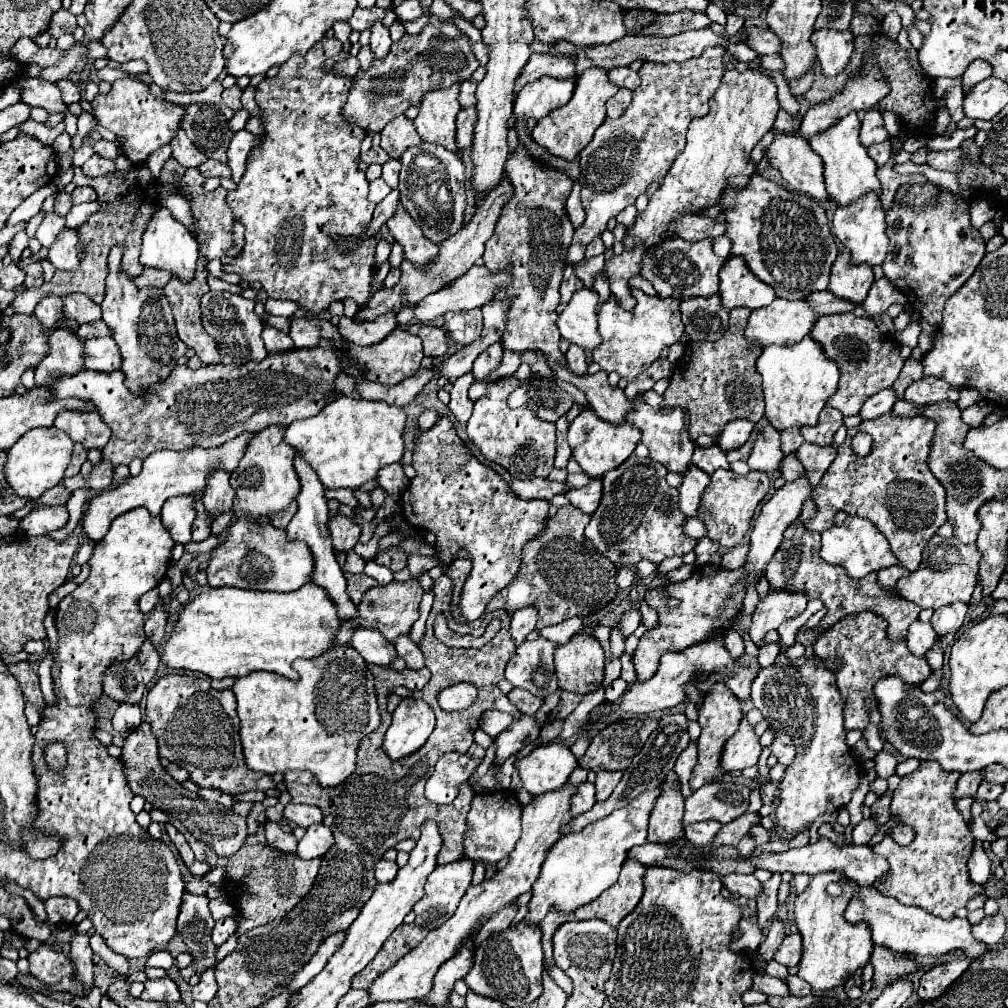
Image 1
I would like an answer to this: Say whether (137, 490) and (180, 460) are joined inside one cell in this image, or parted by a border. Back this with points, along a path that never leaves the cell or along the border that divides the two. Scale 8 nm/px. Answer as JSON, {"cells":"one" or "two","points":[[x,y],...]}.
{"cells":"one","points":[[158,475]]}

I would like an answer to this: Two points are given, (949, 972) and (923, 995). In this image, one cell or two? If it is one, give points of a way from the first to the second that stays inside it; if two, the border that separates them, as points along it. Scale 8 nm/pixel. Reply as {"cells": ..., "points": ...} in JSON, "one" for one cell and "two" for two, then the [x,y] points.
{"cells":"one","points":[[924,995]]}

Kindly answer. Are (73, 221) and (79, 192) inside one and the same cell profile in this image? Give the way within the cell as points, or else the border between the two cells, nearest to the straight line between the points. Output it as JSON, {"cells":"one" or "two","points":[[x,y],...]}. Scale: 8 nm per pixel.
{"cells":"two","points":[[73,204],[97,201]]}

